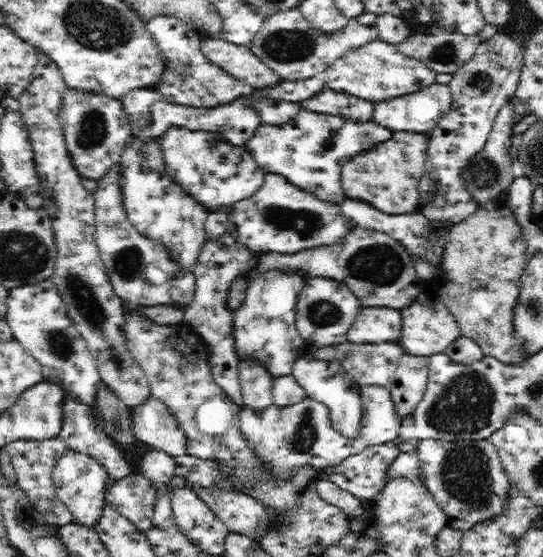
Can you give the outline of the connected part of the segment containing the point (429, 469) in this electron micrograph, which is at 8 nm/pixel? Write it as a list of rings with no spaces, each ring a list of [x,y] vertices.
[[[419,440],[415,452],[426,488],[447,514],[448,525],[455,529],[464,532],[495,519],[511,497],[511,482],[490,440]]]

